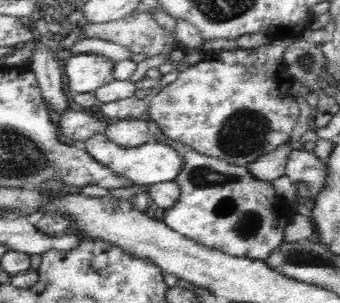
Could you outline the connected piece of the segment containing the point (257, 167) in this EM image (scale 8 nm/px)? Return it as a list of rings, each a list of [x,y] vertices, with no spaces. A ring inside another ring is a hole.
[[[287,143],[270,155],[263,155],[255,163],[250,163],[246,166],[246,169],[251,177],[265,185],[272,185],[276,179],[285,176],[285,164],[289,151],[291,151],[291,145]]]

